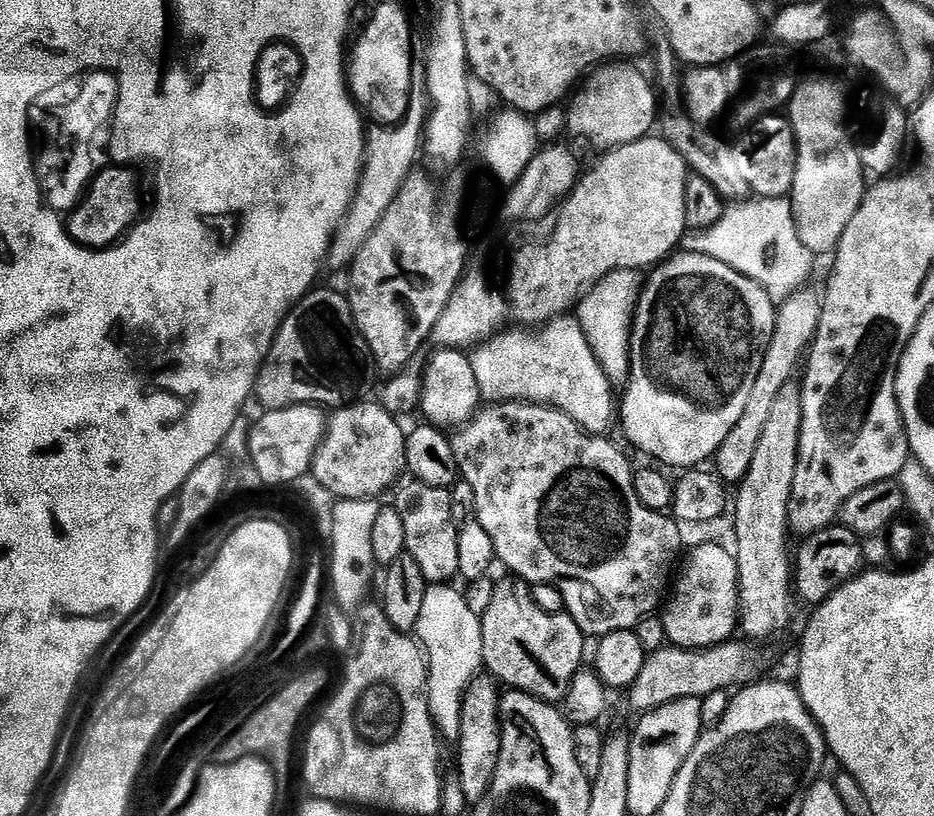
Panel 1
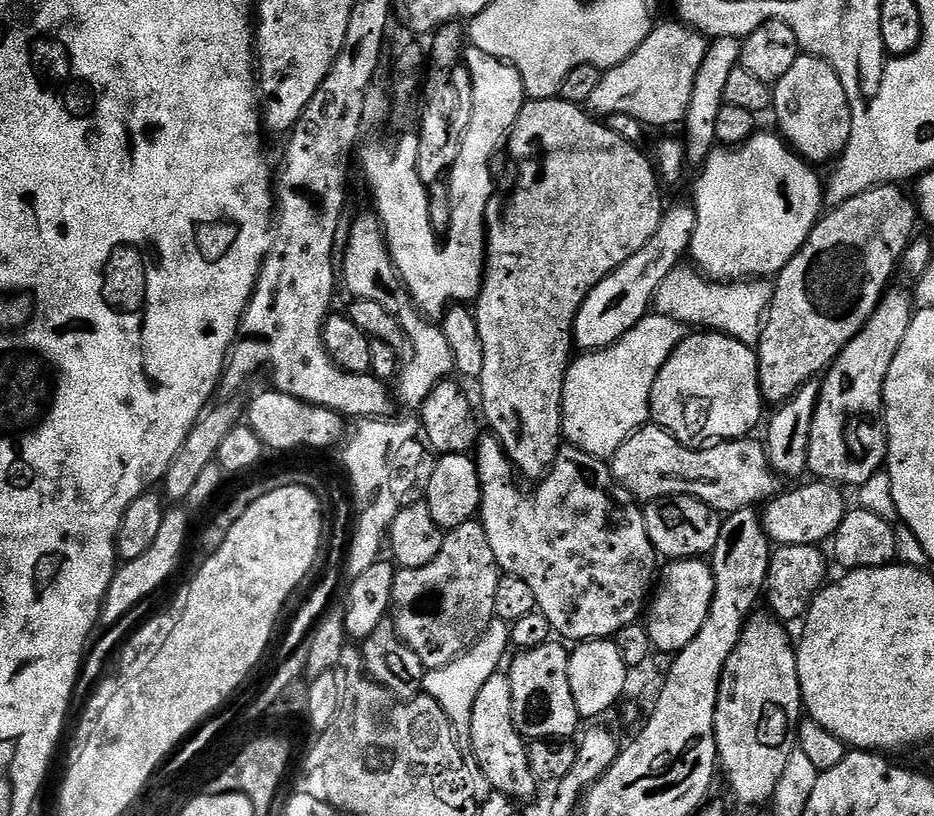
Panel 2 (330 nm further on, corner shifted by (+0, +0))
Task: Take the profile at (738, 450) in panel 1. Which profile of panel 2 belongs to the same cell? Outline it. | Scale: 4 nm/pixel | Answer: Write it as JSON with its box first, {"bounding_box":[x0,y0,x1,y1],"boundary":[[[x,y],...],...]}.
{"bounding_box":[758,184,918,405],"boundary":[[[896,184],[871,188],[821,215],[808,241],[775,277],[772,305],[768,308],[764,333],[758,345],[760,393],[769,405],[785,404],[803,384],[809,384],[835,364],[840,351],[868,325],[868,319],[876,313],[876,307],[893,283],[892,271],[903,261],[904,251],[917,235],[918,209],[915,199],[900,188],[903,187]]]}

